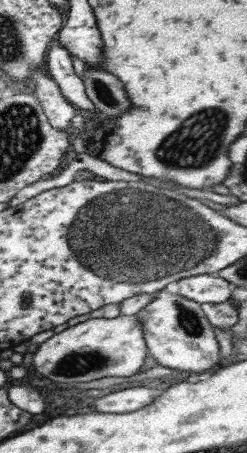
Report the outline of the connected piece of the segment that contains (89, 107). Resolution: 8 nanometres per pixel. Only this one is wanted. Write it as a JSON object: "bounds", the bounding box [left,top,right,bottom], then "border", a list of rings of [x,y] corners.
{"bounds":[44,43,102,119],"border":[[[57,43],[52,44],[46,53],[44,71],[59,87],[62,97],[80,109],[86,109],[92,119],[102,119],[96,113],[98,110],[86,97],[83,81],[73,72],[71,55]]]}

